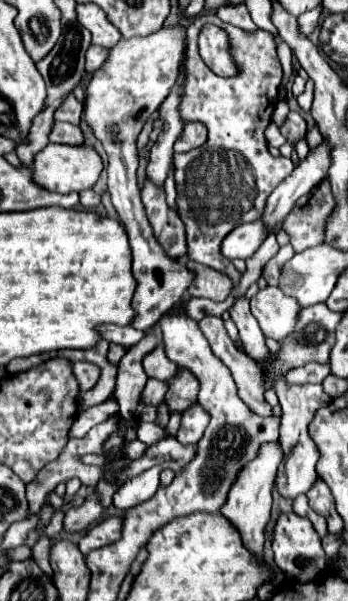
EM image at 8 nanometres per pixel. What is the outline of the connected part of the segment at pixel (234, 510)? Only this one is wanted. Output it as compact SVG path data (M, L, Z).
M278 441L262 443L262 447L258 449L258 455L238 471L238 475L230 487L227 500L220 510L222 515L230 519L234 525L238 525L240 529L246 527L246 531L240 531L242 539L244 539L246 547L260 557L262 557L262 545L264 545L264 527L270 519L274 479L276 479L276 471L280 467L280 463L282 463L280 443Z

